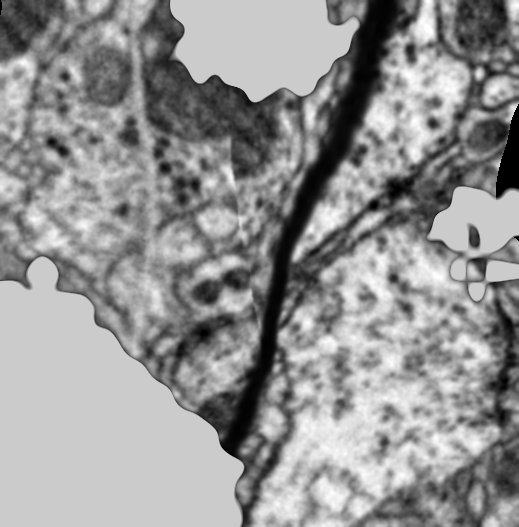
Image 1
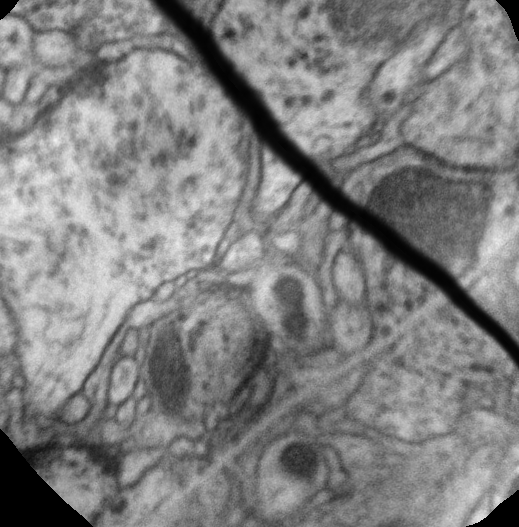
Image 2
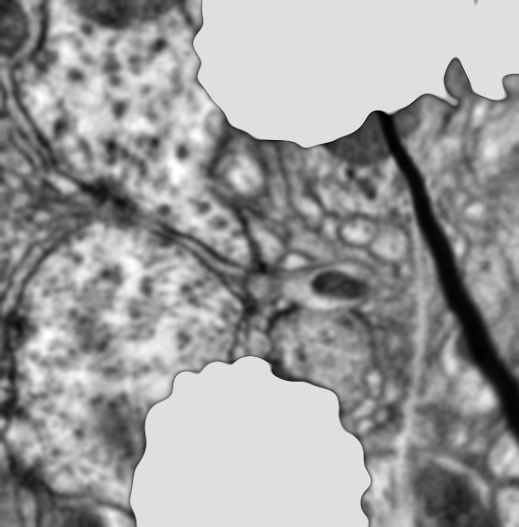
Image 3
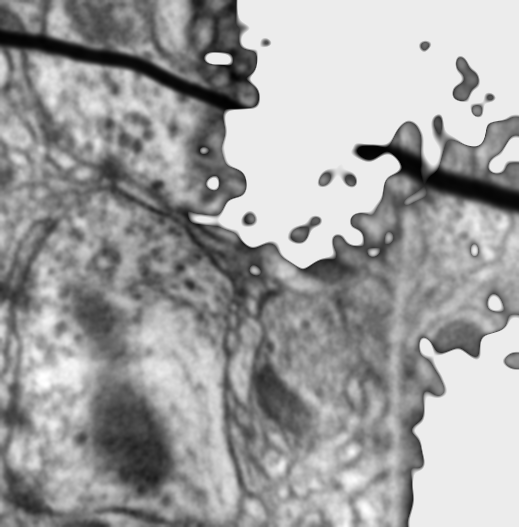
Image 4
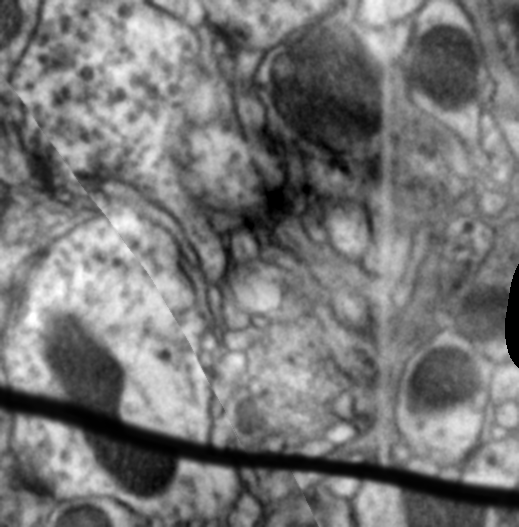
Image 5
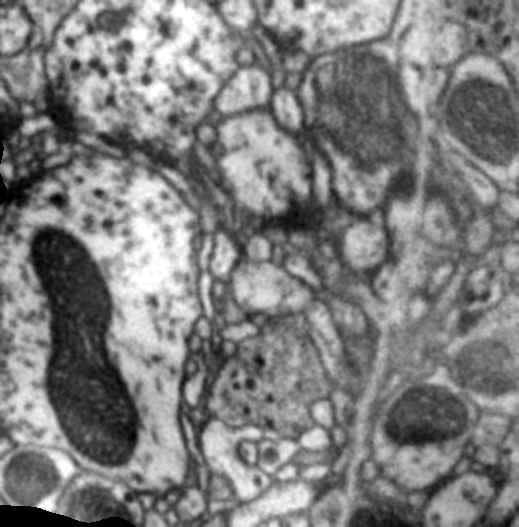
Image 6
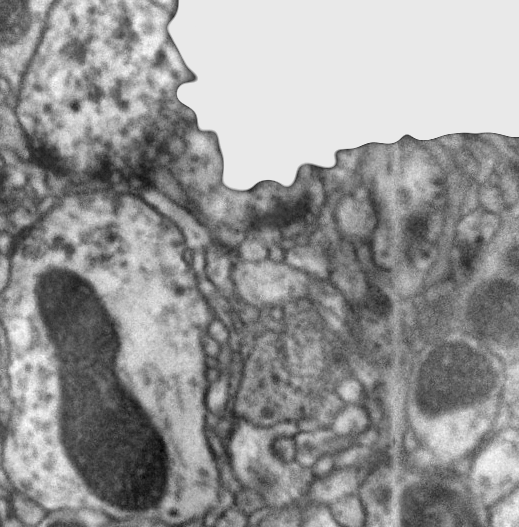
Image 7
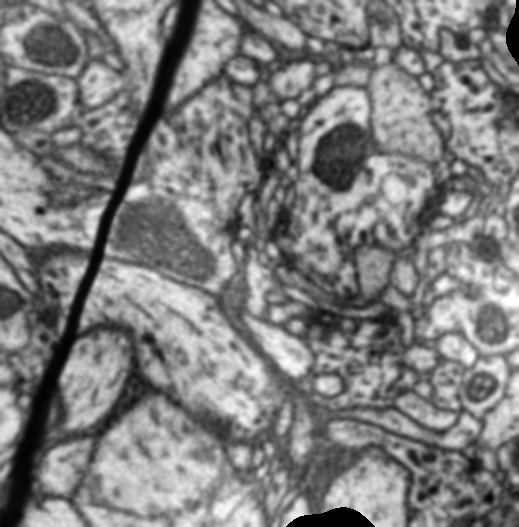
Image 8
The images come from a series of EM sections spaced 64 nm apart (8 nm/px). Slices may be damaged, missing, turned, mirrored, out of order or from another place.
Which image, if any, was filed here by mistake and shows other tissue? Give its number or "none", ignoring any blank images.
8

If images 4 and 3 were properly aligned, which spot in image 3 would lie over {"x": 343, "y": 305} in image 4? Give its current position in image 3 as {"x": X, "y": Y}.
{"x": 365, "y": 314}

